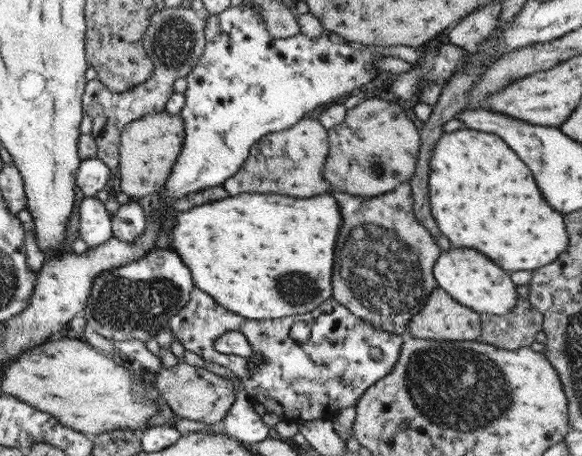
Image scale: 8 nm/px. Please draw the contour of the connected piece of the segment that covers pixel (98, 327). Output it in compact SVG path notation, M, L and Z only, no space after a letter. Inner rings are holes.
M152 249L138 261L128 261L118 269L106 269L94 277L83 309L86 327L107 340L138 339L146 343L186 305L192 288L190 271L176 251Z

